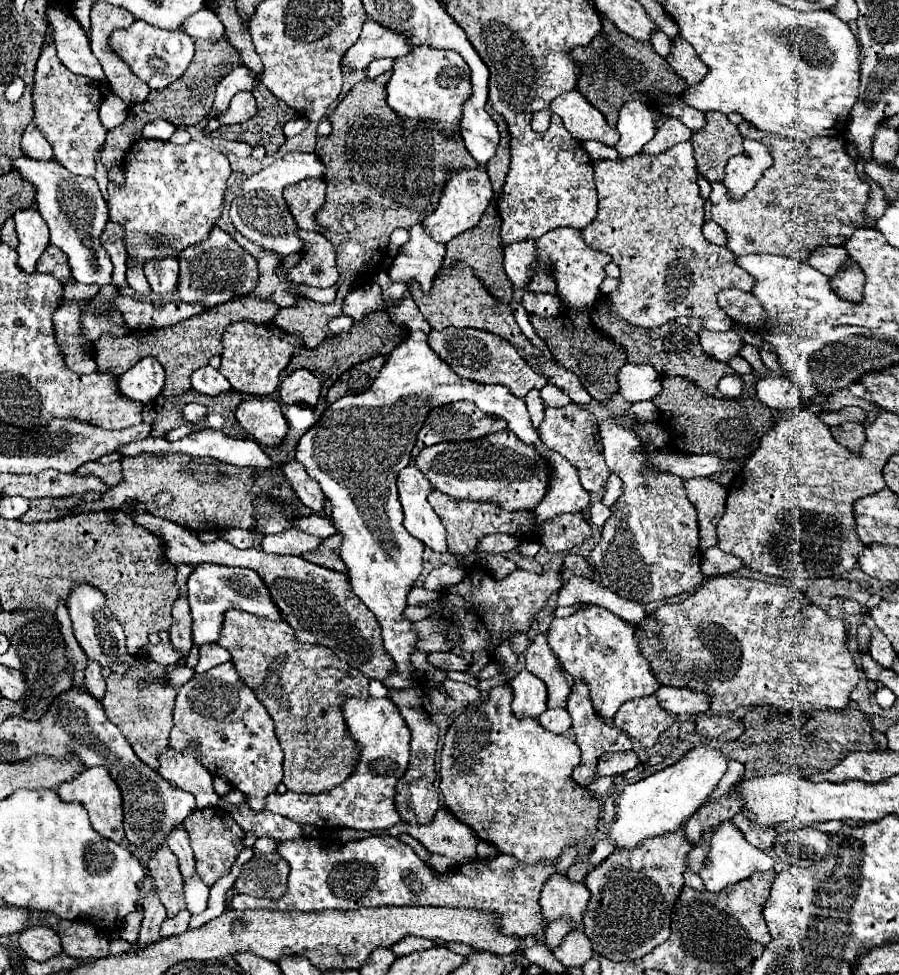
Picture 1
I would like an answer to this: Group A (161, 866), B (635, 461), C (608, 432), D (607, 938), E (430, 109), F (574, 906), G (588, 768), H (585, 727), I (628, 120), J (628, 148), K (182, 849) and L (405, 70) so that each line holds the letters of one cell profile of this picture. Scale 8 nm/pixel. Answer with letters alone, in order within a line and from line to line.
A
B C
D
E L
F
G H
I J
K

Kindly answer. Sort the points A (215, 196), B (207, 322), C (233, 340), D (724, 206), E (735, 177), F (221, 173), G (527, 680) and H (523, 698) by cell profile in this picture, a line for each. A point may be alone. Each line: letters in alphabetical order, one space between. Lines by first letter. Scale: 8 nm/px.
A F
B
C
D
E
G H

